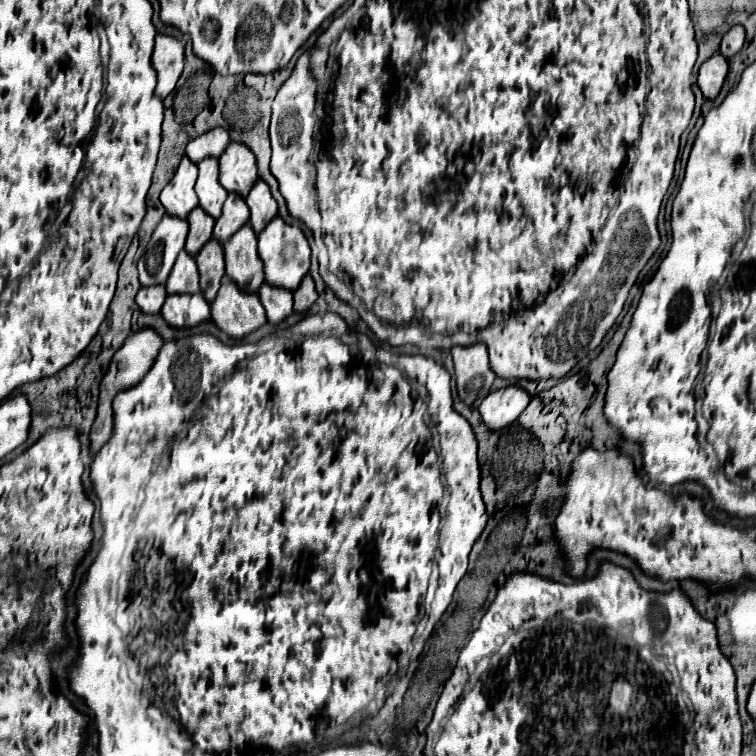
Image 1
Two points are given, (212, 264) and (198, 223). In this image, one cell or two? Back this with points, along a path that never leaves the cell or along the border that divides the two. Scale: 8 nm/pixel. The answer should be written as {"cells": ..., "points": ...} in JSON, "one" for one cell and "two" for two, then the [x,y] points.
{"cells":"two","points":[[195,257],[199,253],[199,250],[201,250],[201,248],[209,240],[213,239]]}

